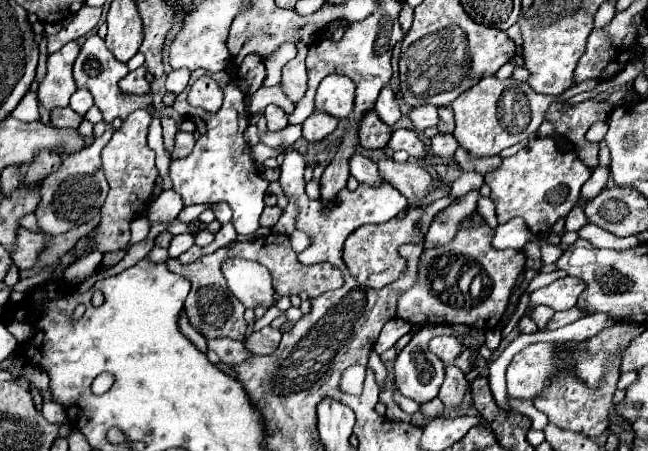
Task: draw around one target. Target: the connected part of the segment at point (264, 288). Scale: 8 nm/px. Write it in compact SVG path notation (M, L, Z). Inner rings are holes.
M228 258L222 262L222 274L230 292L246 308L270 308L274 304L272 278L262 264L244 258Z

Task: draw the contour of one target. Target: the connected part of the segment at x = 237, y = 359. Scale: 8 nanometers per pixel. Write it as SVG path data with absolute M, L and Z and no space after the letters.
M226 338L208 340L208 348L214 350L220 356L220 360L228 366L240 364L242 360L250 358L250 352L244 348L244 342L236 342L236 340L226 340Z

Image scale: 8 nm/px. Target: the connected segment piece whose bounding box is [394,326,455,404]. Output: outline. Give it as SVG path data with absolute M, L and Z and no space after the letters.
M424 326L418 334L414 334L414 338L408 342L408 346L396 358L394 372L396 372L396 382L400 386L400 392L406 398L416 400L418 404L424 404L424 402L430 402L432 398L436 398L438 390L440 390L442 382L444 382L444 362L438 356L428 352L428 340L432 340L434 336L444 334L455 336L450 326Z

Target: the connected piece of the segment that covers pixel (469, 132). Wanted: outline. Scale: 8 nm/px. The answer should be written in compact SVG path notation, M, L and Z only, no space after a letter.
M494 76L482 78L474 88L464 92L450 104L456 120L456 128L452 134L456 142L472 156L500 154L504 148L532 138L544 120L544 112L548 104L554 100L564 100L564 98L560 96L552 98L534 92L530 92L530 98L526 98L524 82L514 82L512 78L498 80Z

